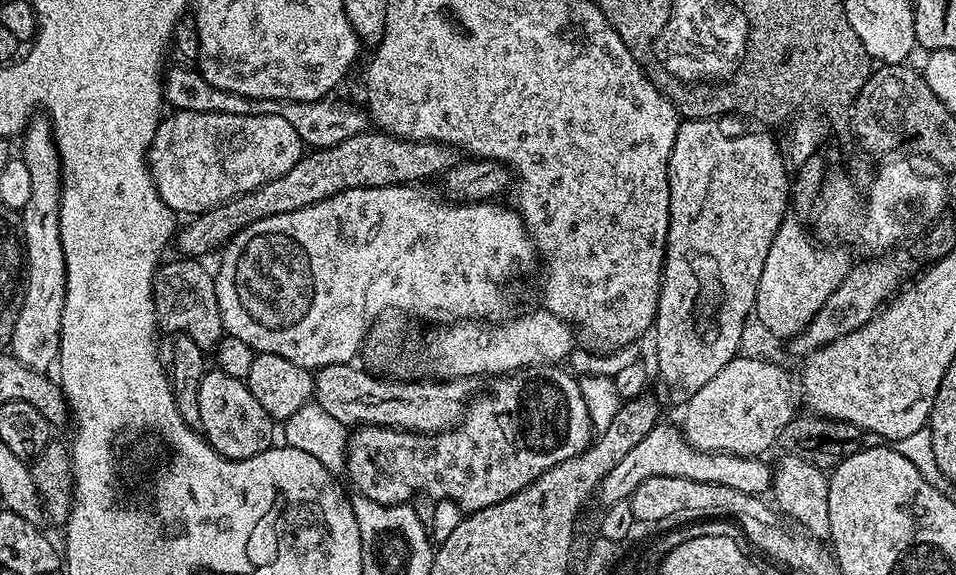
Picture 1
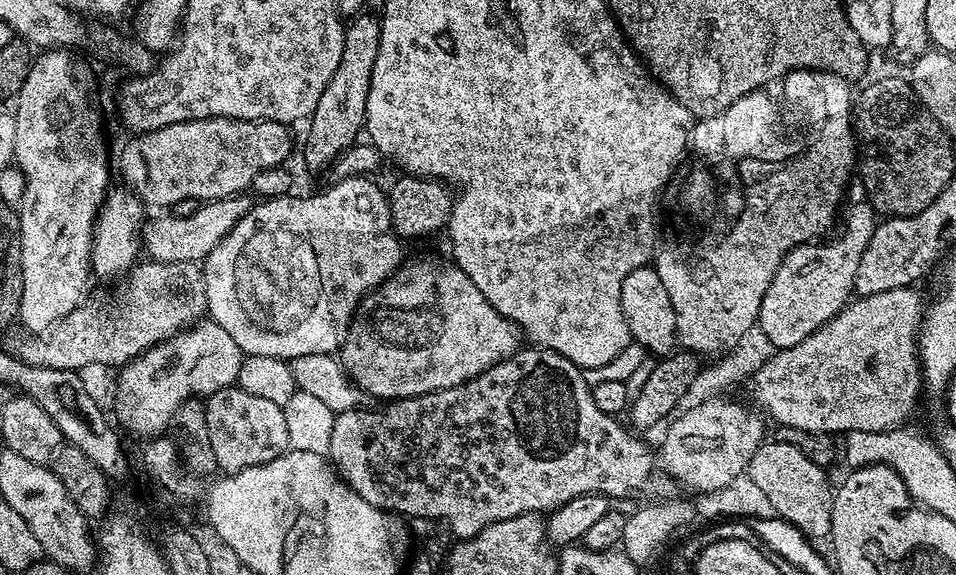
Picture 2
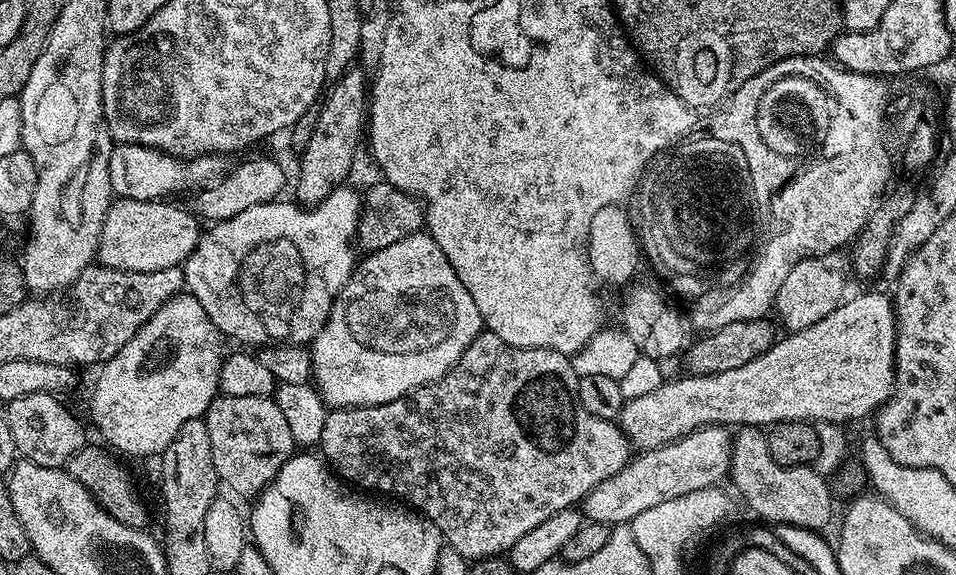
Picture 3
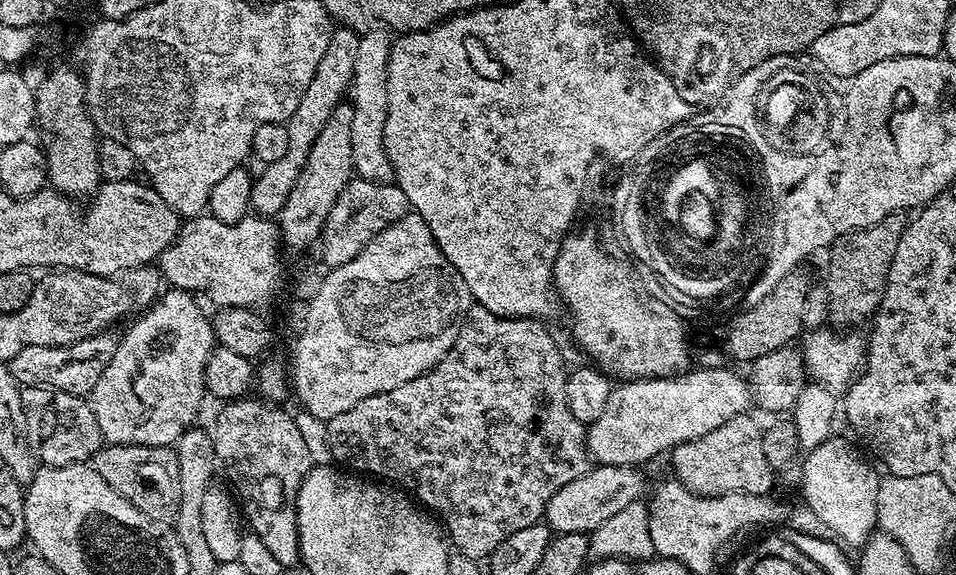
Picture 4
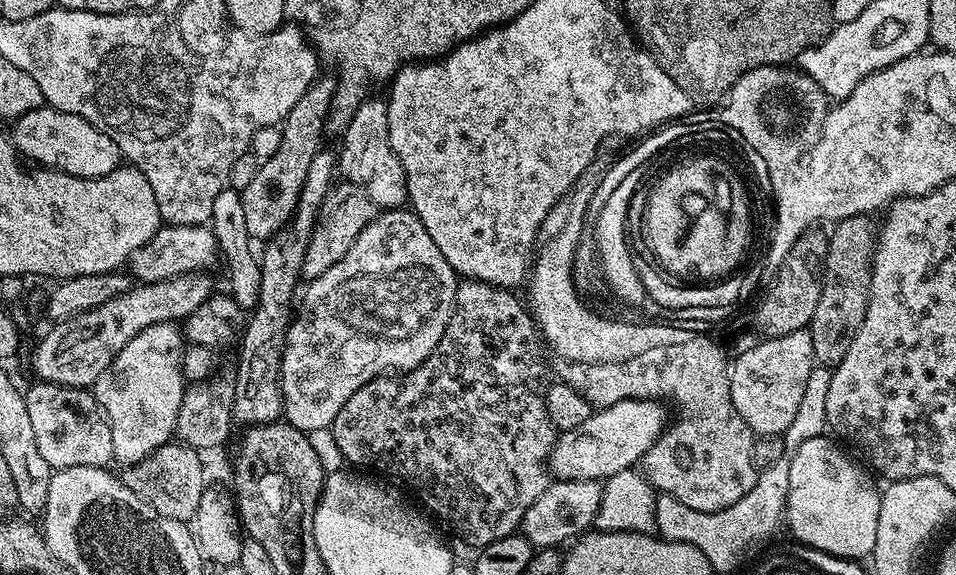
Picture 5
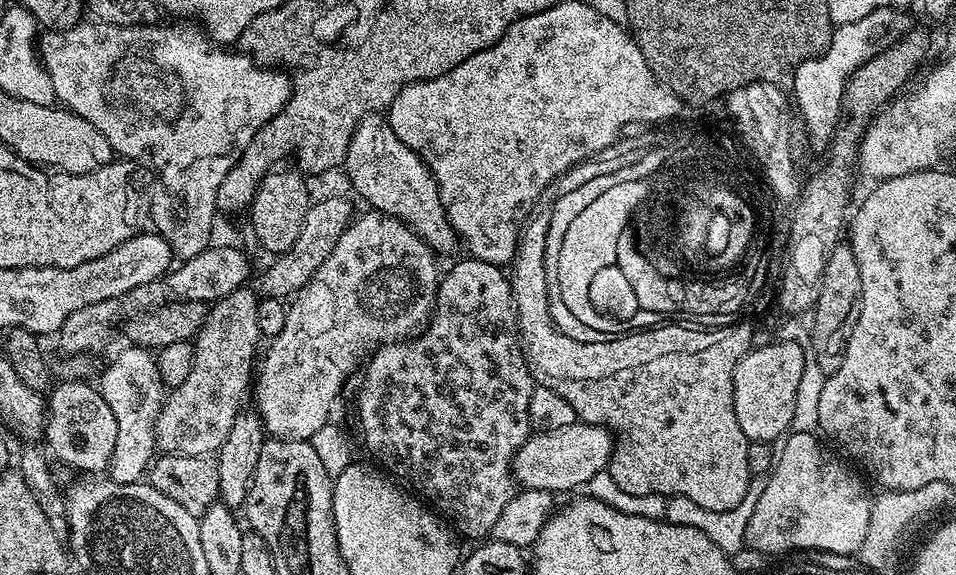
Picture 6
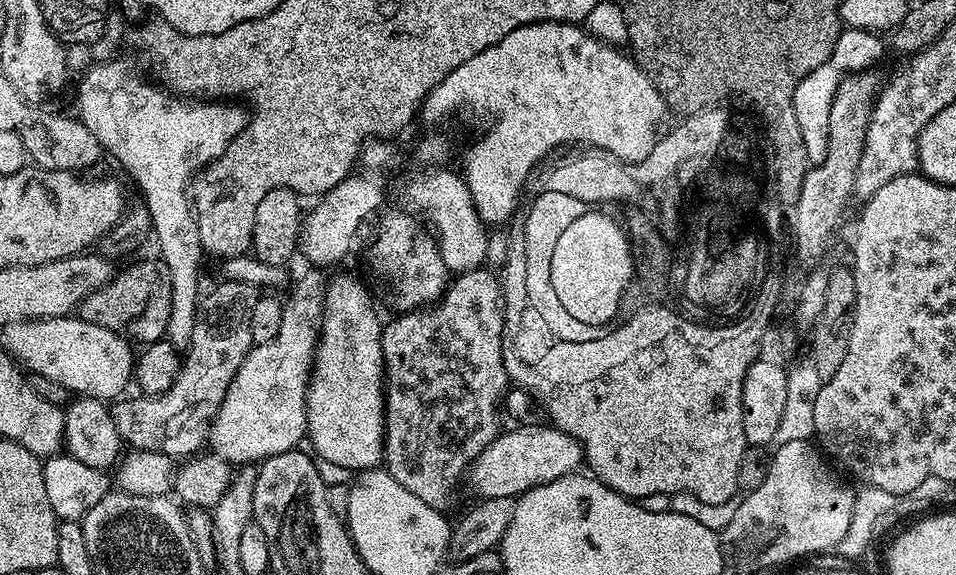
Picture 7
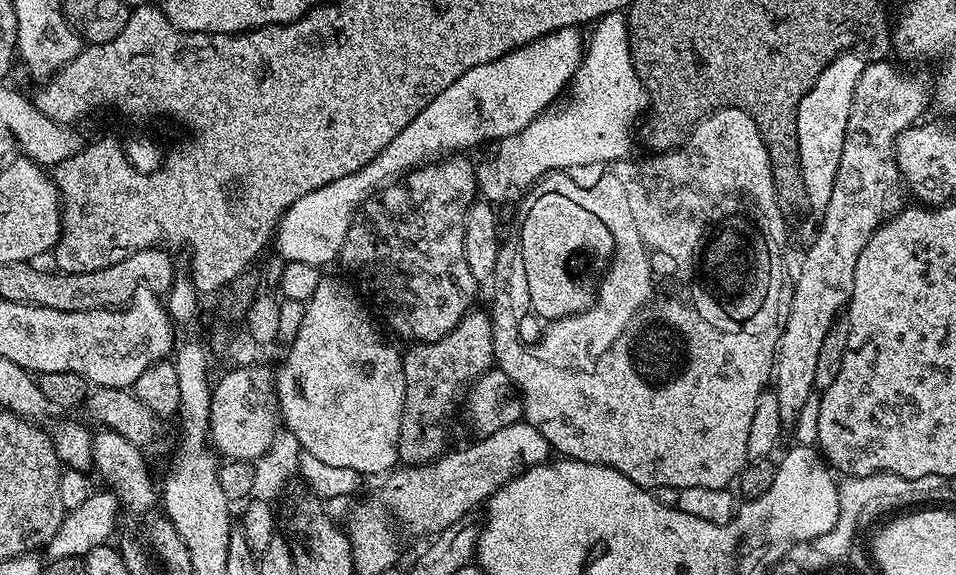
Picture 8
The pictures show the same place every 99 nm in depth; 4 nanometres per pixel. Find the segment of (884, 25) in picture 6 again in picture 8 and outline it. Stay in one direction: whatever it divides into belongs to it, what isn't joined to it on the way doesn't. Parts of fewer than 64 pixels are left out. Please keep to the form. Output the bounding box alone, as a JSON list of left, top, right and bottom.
[796,51,866,208]

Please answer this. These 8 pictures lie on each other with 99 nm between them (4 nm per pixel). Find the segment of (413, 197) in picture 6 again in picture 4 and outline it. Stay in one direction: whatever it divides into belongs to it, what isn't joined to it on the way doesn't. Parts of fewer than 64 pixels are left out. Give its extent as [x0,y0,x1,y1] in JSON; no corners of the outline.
[348,26,392,182]

